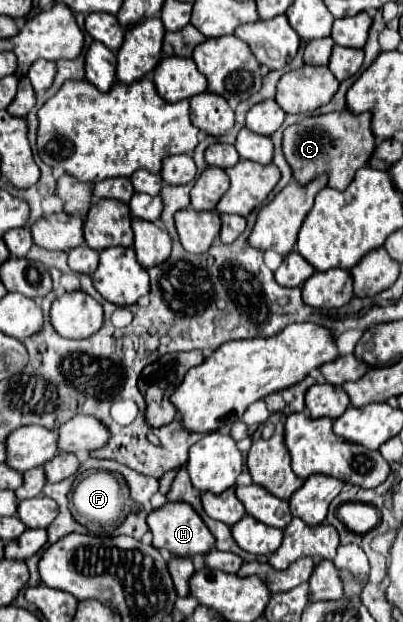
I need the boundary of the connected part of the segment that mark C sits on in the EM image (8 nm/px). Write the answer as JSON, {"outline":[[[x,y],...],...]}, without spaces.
{"outline":[[[348,109],[302,117],[298,123],[286,127],[282,135],[282,153],[292,167],[294,181],[308,185],[318,175],[328,175],[328,187],[338,191],[344,191],[354,173],[368,165],[368,157],[372,155],[374,147],[376,141],[370,129],[370,113],[352,115]]]}

